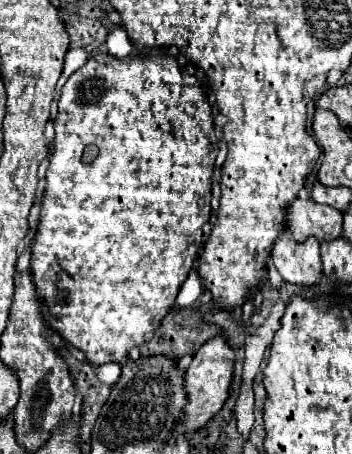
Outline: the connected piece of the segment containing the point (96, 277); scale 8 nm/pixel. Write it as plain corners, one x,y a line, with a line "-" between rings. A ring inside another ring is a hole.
93,54
85,66
69,76
61,88
59,112
55,118
55,152
47,168
47,190
41,202
39,218
39,236
31,246
31,272
35,286
45,302
45,318
51,328
61,334
69,344
85,352
89,362
101,366
105,362
125,362
131,348
141,346
145,336
155,332
161,320
175,306
181,284
193,268
193,262
203,244
203,224
211,214
211,182
213,182
213,164
219,152
219,140
215,136
213,112
207,100
207,94
201,82
195,76
185,76
181,64
175,56
127,56
115,58
111,54
-
87,146
97,146
99,154
91,162
83,160

